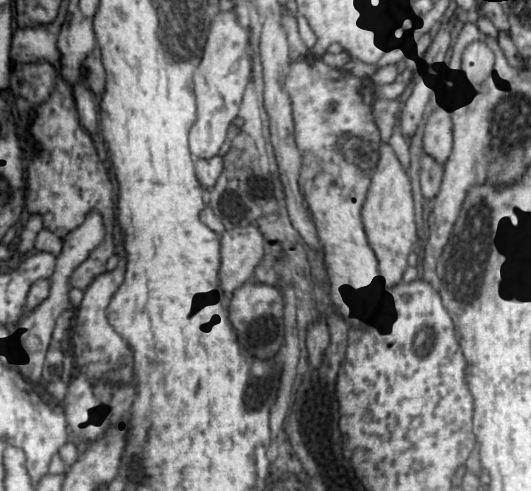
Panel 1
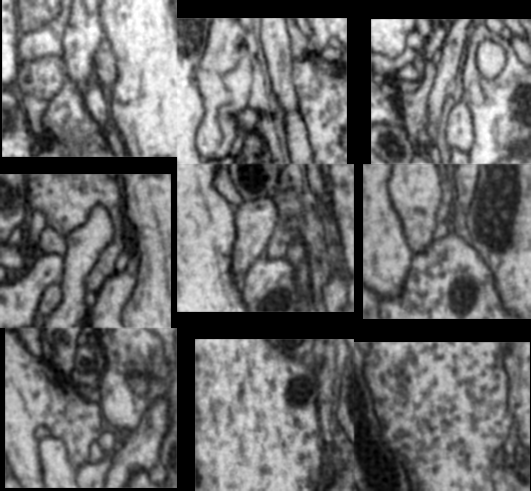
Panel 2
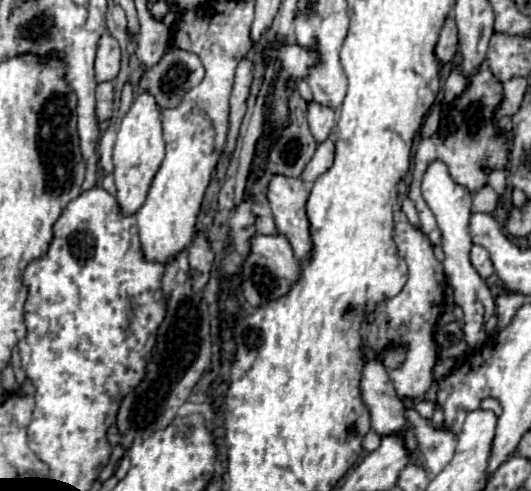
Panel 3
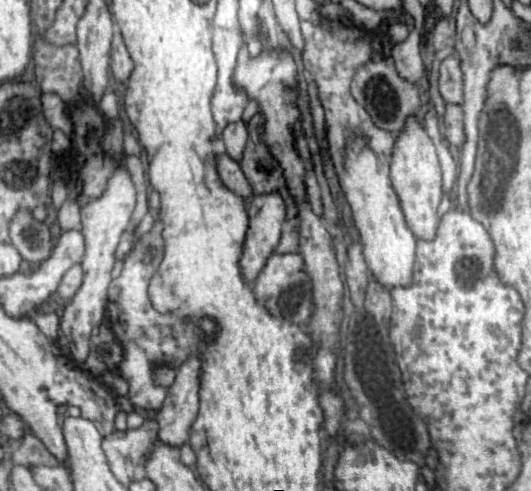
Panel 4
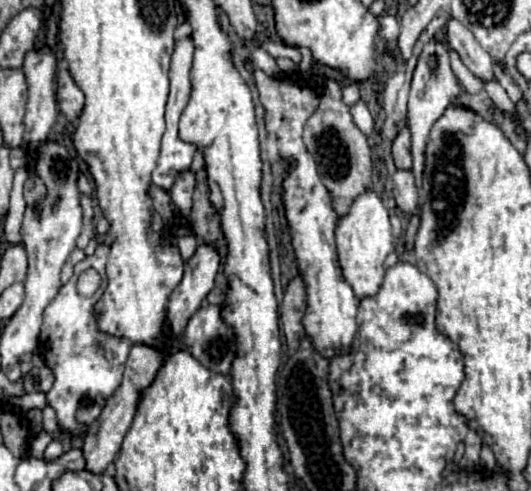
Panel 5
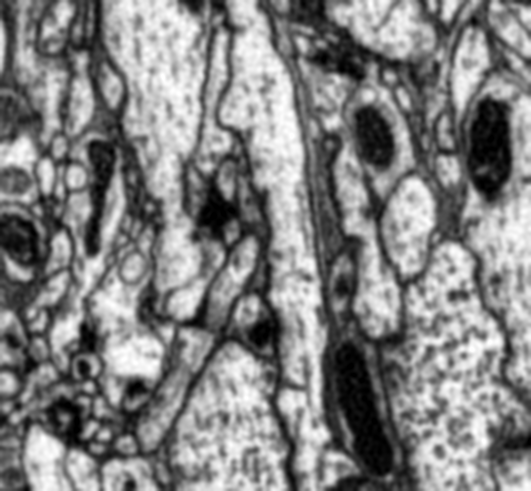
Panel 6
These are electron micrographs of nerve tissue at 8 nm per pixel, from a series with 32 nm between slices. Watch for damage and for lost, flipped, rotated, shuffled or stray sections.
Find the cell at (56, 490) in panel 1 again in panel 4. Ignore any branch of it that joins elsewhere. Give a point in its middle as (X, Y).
(125, 450)

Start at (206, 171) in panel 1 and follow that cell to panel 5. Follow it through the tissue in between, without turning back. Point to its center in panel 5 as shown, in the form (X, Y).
(181, 195)

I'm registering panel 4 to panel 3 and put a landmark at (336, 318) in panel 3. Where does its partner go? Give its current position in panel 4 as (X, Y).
(220, 334)

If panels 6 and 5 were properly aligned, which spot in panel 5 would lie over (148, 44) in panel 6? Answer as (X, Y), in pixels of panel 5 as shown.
(109, 59)

